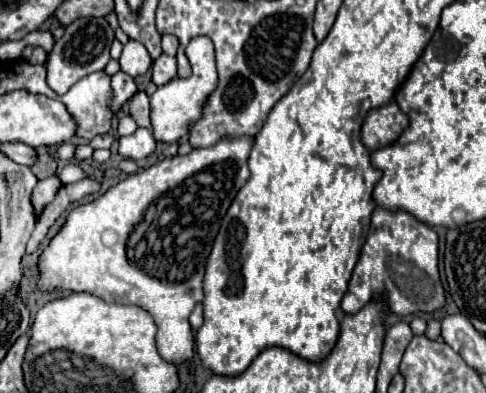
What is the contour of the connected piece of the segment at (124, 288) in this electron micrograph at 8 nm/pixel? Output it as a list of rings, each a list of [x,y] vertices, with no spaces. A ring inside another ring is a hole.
[[[251,136],[239,138],[221,138],[209,148],[193,148],[189,154],[163,158],[157,164],[129,174],[119,184],[111,186],[105,194],[93,202],[81,204],[67,214],[61,230],[51,238],[51,242],[39,254],[35,264],[37,288],[43,292],[53,290],[71,290],[71,292],[89,292],[105,302],[117,304],[135,304],[147,310],[157,324],[157,350],[165,362],[171,364],[189,364],[189,370],[195,370],[193,358],[193,330],[189,324],[189,314],[195,304],[203,300],[203,274],[205,264],[213,246],[213,240],[219,232],[221,220],[227,214],[233,198],[241,186],[249,180],[247,158],[253,146]]]

